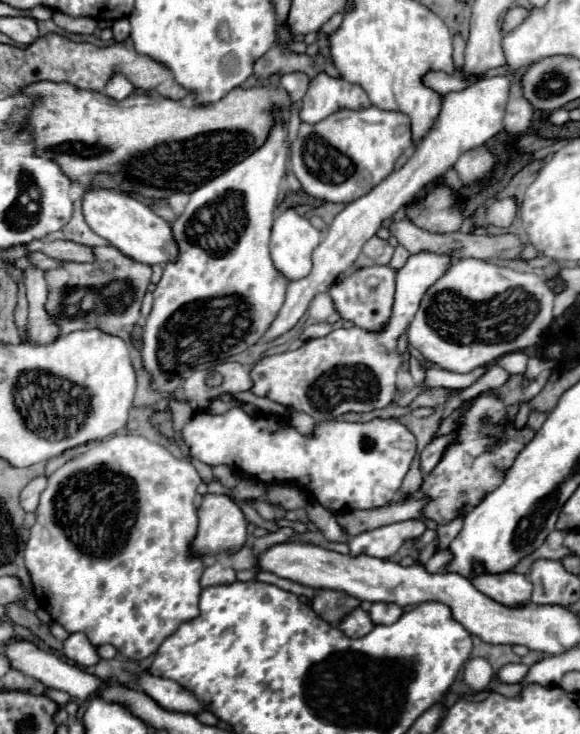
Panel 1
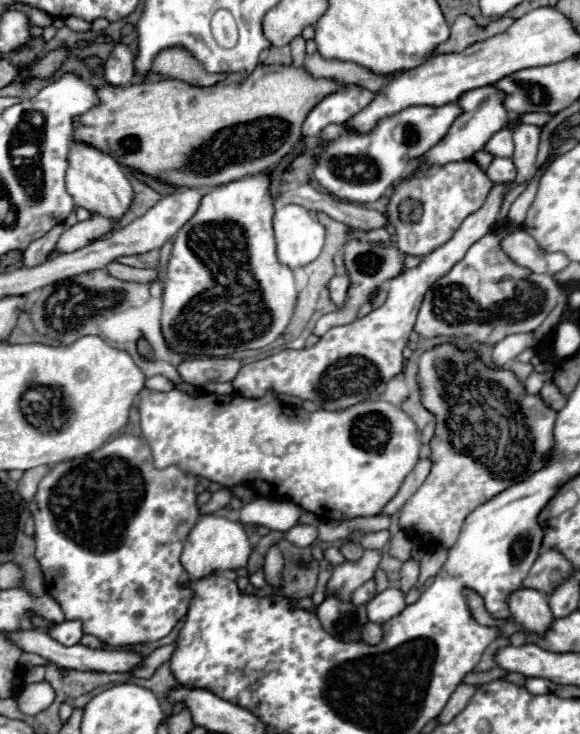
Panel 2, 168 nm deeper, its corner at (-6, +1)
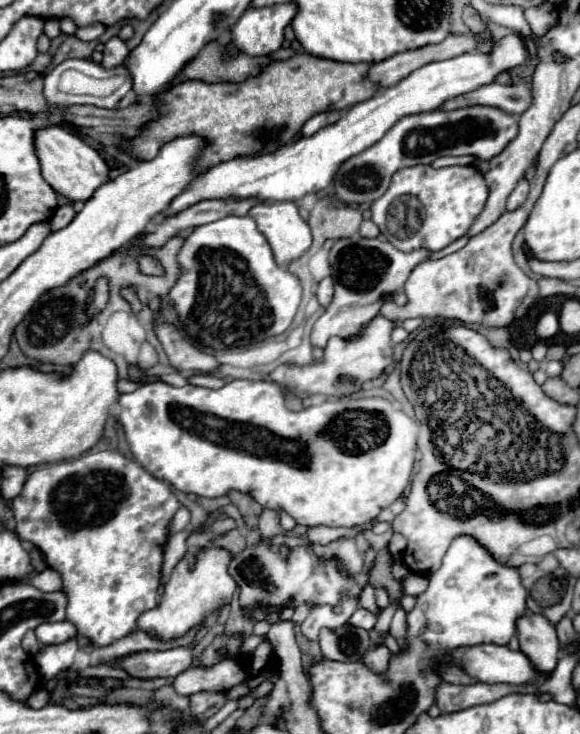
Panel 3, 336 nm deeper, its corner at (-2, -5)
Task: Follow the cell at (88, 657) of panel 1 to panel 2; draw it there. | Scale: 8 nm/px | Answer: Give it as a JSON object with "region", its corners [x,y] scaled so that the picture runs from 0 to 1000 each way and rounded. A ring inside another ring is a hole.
{"region":[[[110,846],[93,851],[83,860],[97,873],[103,873],[107,879],[134,879],[141,871],[141,849],[138,846]]]}

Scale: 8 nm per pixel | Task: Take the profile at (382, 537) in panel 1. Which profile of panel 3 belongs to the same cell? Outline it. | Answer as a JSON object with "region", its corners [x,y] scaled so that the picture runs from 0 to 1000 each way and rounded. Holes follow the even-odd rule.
{"region":[[[600,813],[590,819],[590,835],[572,835],[572,827],[559,824],[559,827],[541,827],[534,832],[534,838],[524,843],[524,849],[517,851],[521,865],[531,873],[548,873],[548,865],[555,857],[583,857],[586,851],[593,851],[603,838],[610,835],[617,819],[610,813]]]}

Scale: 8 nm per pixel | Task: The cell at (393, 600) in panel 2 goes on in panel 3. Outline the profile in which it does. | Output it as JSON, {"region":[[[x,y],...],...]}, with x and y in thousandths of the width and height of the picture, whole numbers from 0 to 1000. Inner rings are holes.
{"region":[[[614,830],[610,835],[607,835],[607,841],[600,843],[600,849],[607,851],[607,854],[624,854],[624,857],[641,857],[645,851],[648,851],[648,841],[638,835],[638,832],[631,832],[631,830]]]}

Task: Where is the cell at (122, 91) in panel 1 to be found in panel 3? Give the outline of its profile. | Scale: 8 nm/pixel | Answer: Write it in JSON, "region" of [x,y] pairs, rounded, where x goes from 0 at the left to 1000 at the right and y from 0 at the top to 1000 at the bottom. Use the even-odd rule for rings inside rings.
{"region":[[[193,50],[183,61],[179,61],[179,80],[176,80],[176,91],[193,94],[214,86],[214,80],[221,78],[221,64],[207,50]]]}

